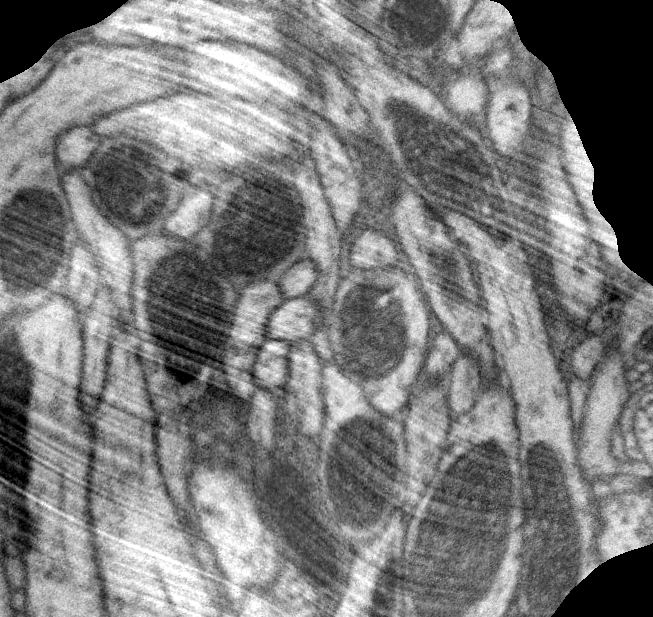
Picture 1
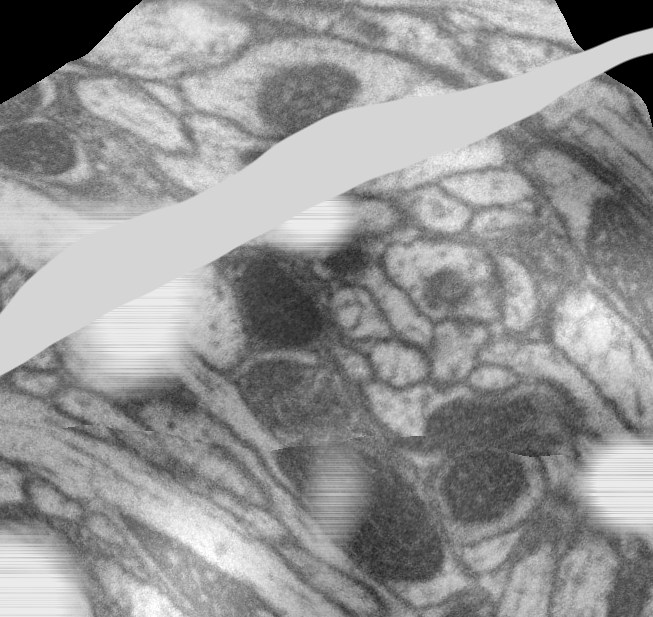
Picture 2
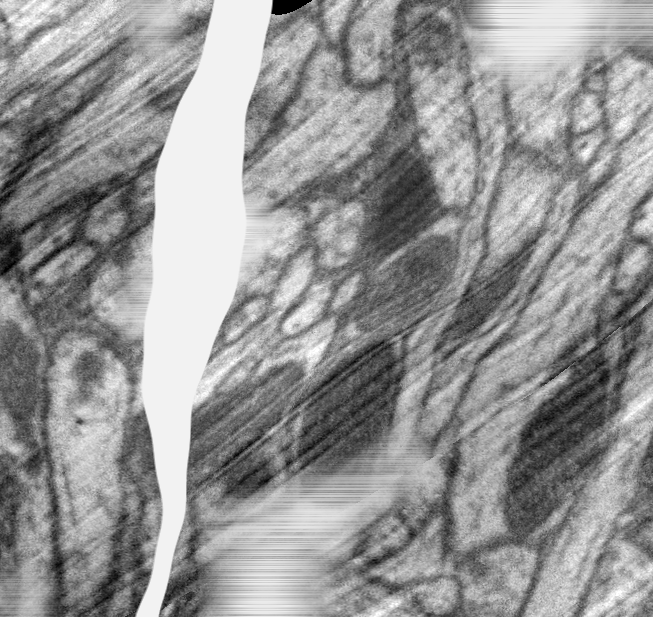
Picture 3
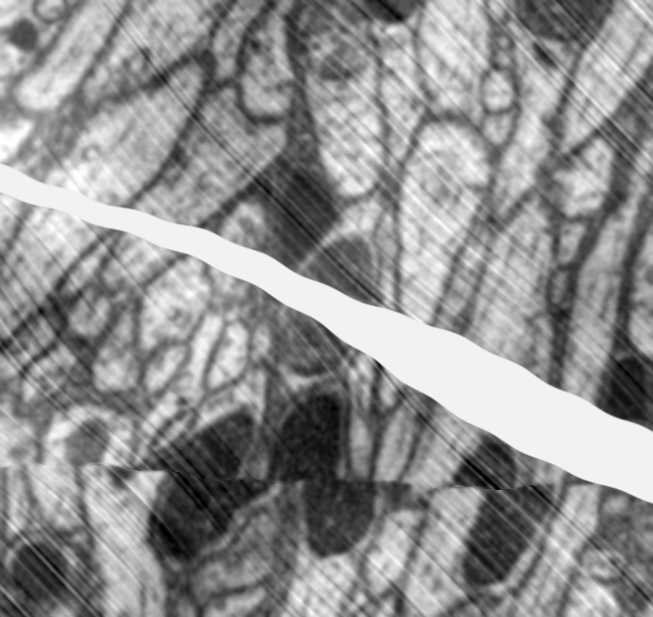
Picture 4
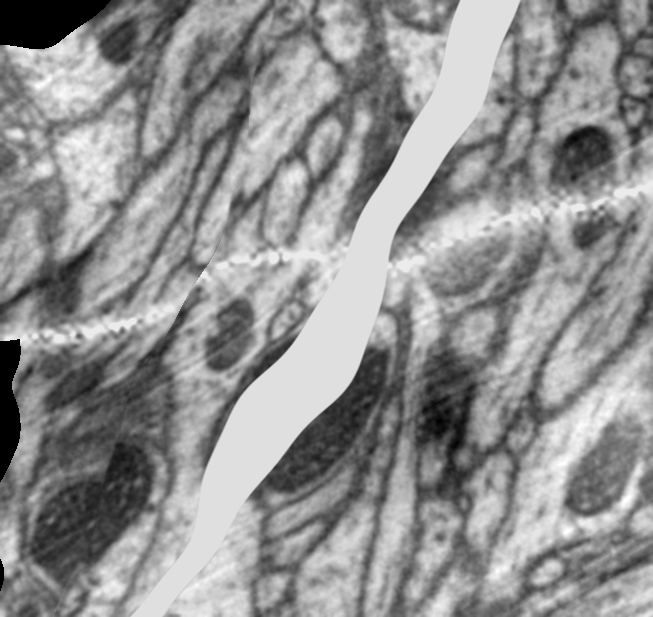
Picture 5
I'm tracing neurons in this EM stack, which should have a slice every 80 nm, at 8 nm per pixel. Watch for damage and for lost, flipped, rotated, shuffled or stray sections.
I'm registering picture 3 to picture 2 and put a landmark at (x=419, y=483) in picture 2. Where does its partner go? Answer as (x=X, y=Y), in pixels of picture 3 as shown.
(x=295, y=428)

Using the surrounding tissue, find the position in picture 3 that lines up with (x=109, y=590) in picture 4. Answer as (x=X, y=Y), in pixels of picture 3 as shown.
(x=59, y=521)

